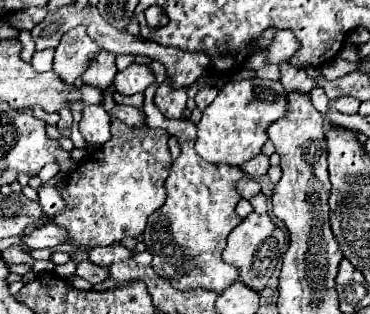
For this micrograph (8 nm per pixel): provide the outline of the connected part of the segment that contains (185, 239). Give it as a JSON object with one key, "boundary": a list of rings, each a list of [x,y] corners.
{"boundary":[[[151,84],[144,91],[144,112],[148,112],[150,128],[164,128],[174,134],[182,146],[180,156],[172,162],[170,176],[166,180],[168,198],[162,208],[158,208],[146,224],[144,242],[148,252],[154,256],[152,268],[158,276],[168,278],[178,290],[214,290],[222,292],[240,278],[240,270],[226,264],[222,252],[226,248],[228,234],[242,222],[236,214],[236,204],[240,194],[236,192],[236,182],[244,176],[242,168],[228,164],[212,164],[202,160],[196,150],[196,126],[188,120],[170,120],[158,112],[154,96],[158,84]]]}

